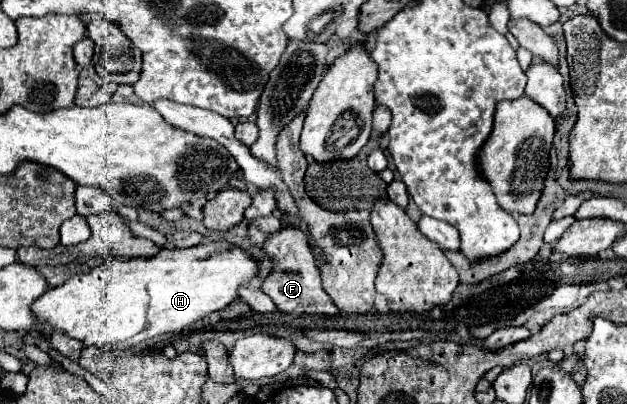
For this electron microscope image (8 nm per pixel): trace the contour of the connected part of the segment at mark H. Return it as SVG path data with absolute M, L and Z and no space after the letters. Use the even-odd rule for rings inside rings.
M202 242L192 248L164 246L154 256L142 256L134 260L106 260L102 266L96 266L86 274L72 276L62 286L50 288L44 296L40 296L34 302L34 314L38 318L40 332L46 328L62 330L86 346L98 346L106 352L116 352L142 344L148 338L180 334L186 326L224 310L238 298L240 286L256 278L258 272L260 262L254 260L244 248L238 248L230 242Z

